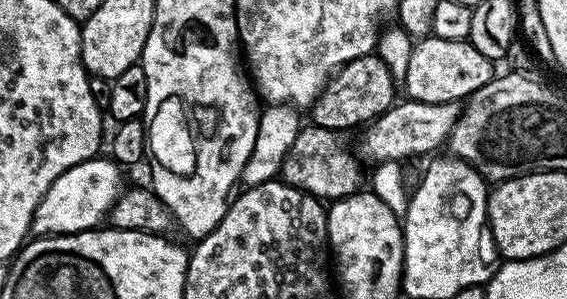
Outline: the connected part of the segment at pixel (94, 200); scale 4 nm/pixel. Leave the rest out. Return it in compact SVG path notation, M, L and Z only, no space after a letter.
M111 158L87 159L74 169L66 169L48 192L42 197L38 209L34 209L31 234L36 237L49 235L76 235L80 231L90 231L101 226L111 212L116 199L122 193L120 171Z

